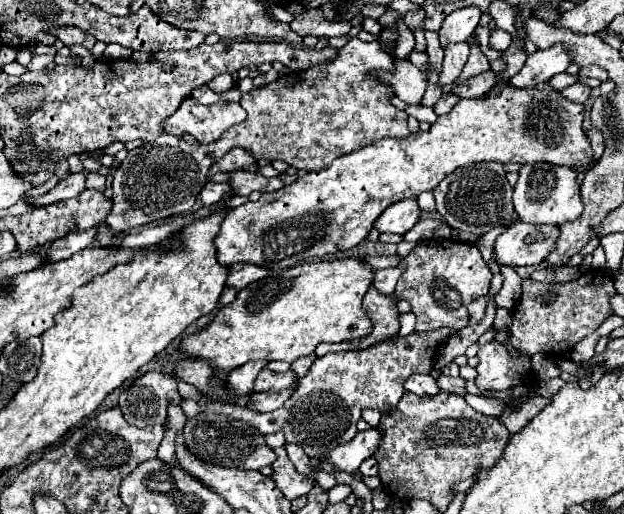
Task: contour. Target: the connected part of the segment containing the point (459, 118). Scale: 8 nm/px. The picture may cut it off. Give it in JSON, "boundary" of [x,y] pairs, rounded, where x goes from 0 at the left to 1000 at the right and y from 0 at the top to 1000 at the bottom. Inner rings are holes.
{"boundary":[[[877,158],[851,173],[825,173],[822,165],[809,165],[800,181],[780,193],[739,193],[723,220],[700,228],[700,235],[681,259],[659,259],[652,270],[607,270],[575,294],[540,305],[530,325],[518,333],[495,333],[473,356],[418,379],[409,395],[399,391],[367,407],[345,465],[348,504],[357,516],[405,512],[431,523],[460,523],[492,500],[518,500],[556,488],[588,465],[598,434],[623,399],[652,383],[668,383],[678,372],[694,372],[720,337],[752,317],[822,313],[838,321],[877,313],[886,321],[909,321],[925,333],[941,333],[941,325],[950,321],[950,294],[931,247],[934,220],[938,204],[909,196]]]}

